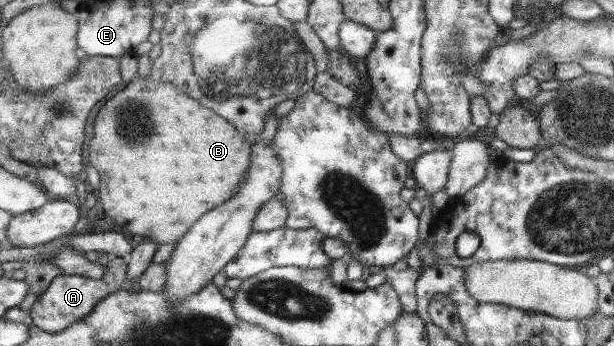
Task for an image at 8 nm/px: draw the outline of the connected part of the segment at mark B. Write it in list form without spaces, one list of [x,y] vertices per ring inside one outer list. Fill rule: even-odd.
[[[140,78],[138,82],[131,83],[123,93],[117,93],[109,101],[103,104],[95,116],[93,127],[96,127],[94,140],[89,143],[89,165],[94,167],[102,176],[102,186],[98,192],[100,204],[105,214],[108,214],[115,221],[115,227],[124,231],[129,236],[138,235],[144,239],[154,239],[159,244],[172,244],[184,239],[184,236],[204,217],[204,212],[210,212],[223,202],[231,200],[239,186],[243,184],[244,177],[247,177],[248,169],[252,168],[251,154],[252,146],[246,142],[246,137],[242,135],[237,126],[231,120],[222,118],[215,111],[203,106],[191,96],[186,96],[182,91],[178,91],[172,82],[159,81],[155,79],[146,80]]]

